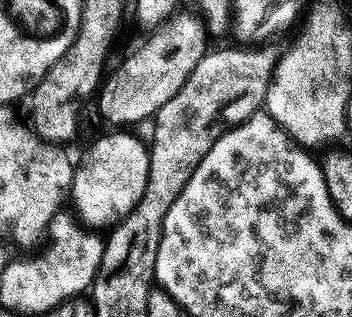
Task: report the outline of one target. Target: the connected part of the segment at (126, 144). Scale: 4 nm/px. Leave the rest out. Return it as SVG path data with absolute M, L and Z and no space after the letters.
M111 130L108 136L93 141L83 161L78 161L69 196L75 199L74 211L86 225L102 228L105 224L118 224L126 218L129 210L133 210L133 206L137 206L141 194L145 194L151 154L144 141L142 144L127 132L130 131Z

